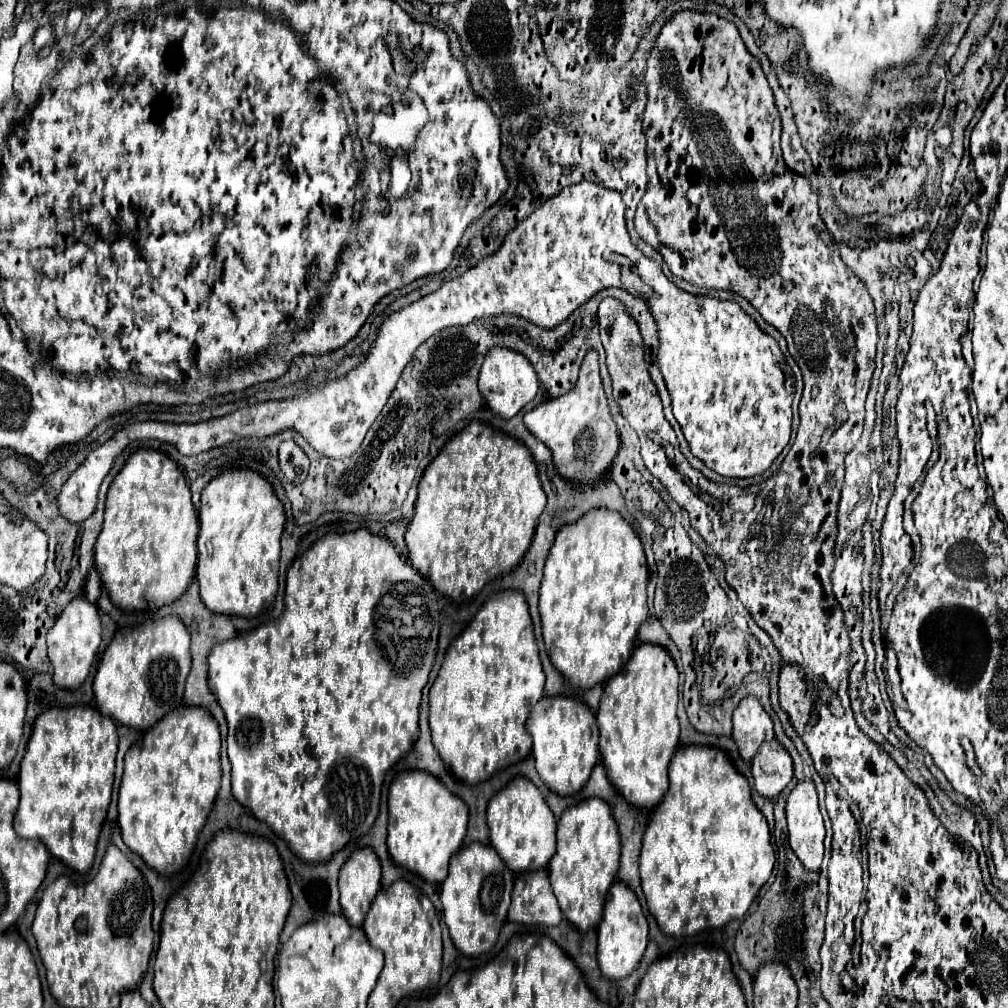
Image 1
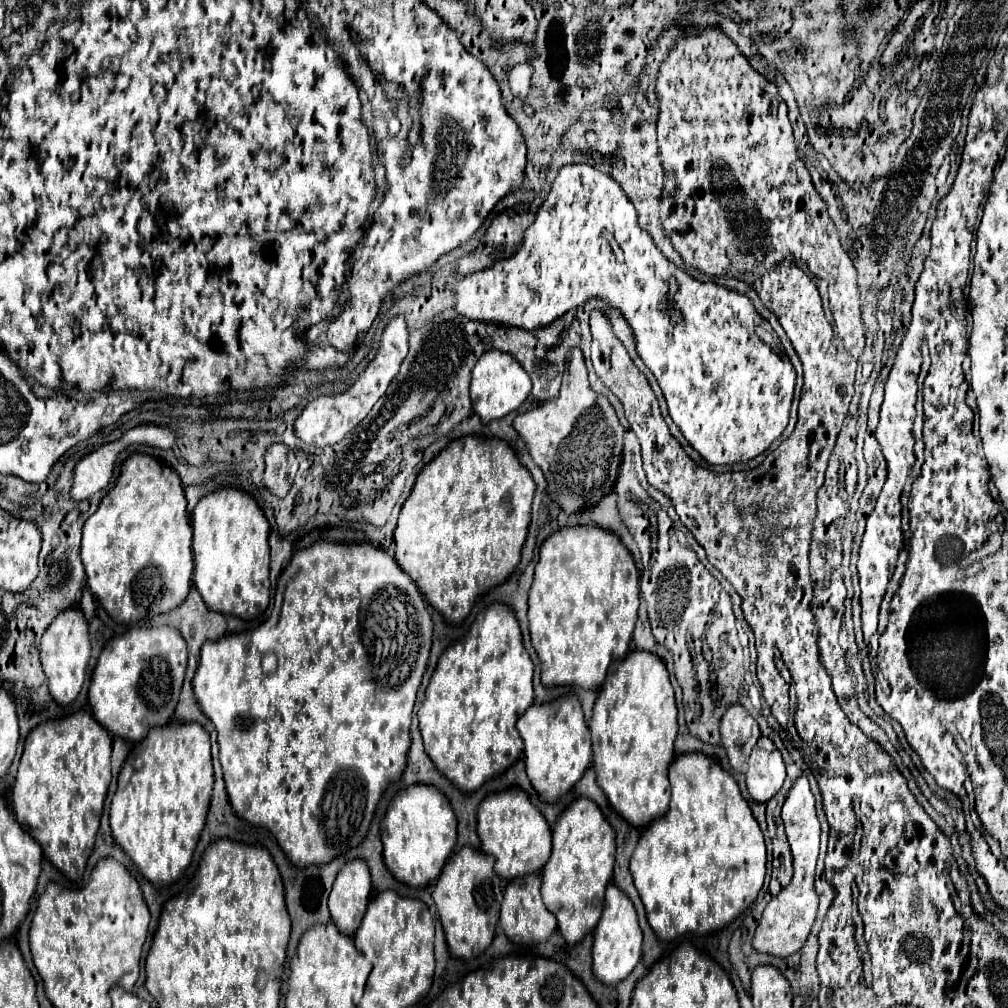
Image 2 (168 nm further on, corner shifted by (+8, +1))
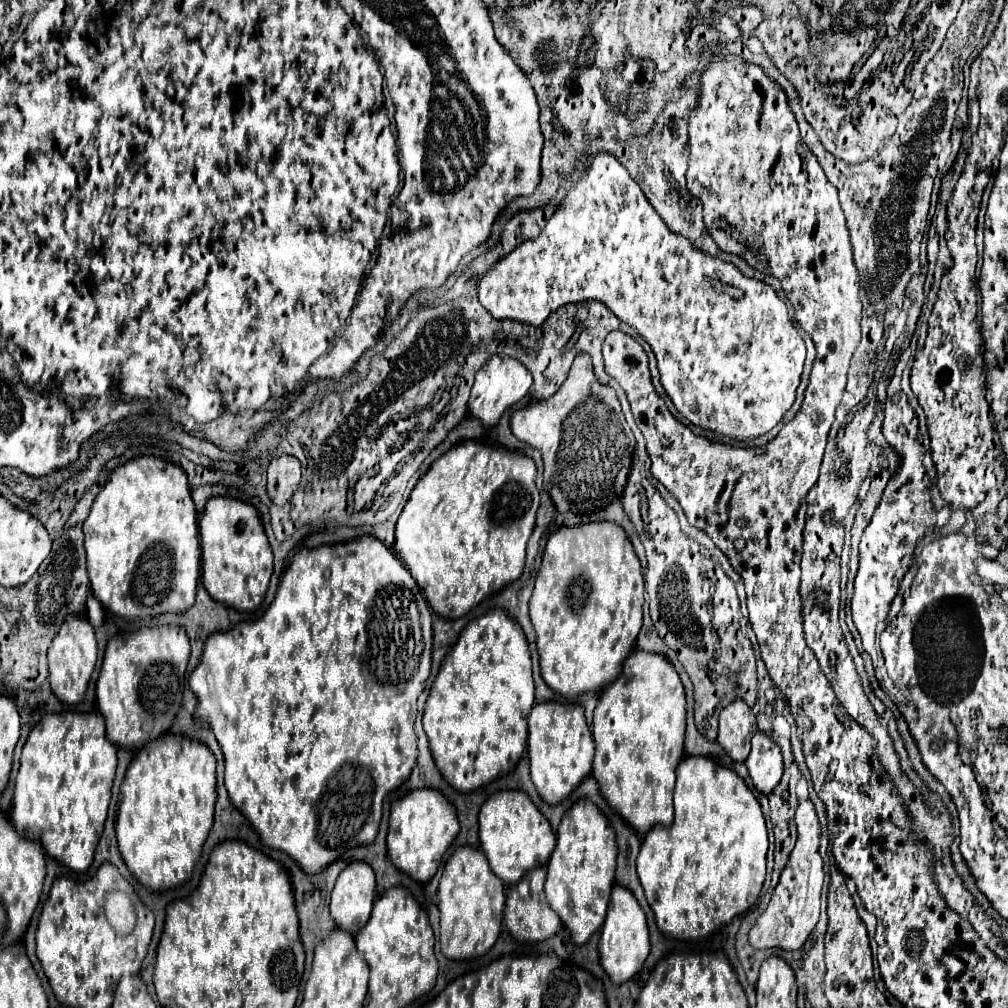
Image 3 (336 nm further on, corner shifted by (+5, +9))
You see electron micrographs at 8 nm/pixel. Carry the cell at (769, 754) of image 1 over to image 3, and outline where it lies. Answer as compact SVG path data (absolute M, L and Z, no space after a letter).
M756 732L752 738L752 750L746 758L746 766L758 792L770 794L778 786L784 770L778 744L764 732Z

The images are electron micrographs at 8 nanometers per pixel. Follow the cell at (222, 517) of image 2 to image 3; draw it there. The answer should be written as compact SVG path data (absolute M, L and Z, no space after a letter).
M216 496L208 500L198 524L202 546L202 584L208 594L242 612L258 608L272 576L272 550L256 508L236 498Z

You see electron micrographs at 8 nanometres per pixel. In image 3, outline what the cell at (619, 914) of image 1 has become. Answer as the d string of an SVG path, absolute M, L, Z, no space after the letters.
M622 886L612 888L608 914L606 914L606 922L602 926L598 950L600 950L600 964L614 984L624 984L634 974L638 974L650 954L646 916L642 912L638 900L634 900L634 894L628 888L622 888Z

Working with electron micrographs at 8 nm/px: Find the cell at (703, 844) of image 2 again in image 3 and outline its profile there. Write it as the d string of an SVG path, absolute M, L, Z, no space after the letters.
M684 756L682 764L678 764L674 810L676 818L672 826L654 826L646 834L636 862L638 876L662 934L678 940L706 938L758 900L766 876L768 832L760 802L744 780L706 756Z

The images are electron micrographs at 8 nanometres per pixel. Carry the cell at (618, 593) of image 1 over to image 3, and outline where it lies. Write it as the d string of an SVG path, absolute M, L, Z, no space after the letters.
M588 522L582 526L562 526L548 538L530 598L530 620L536 632L542 678L554 692L574 698L602 690L618 678L622 662L634 650L636 636L642 628L642 594L644 576L640 560L618 524Z

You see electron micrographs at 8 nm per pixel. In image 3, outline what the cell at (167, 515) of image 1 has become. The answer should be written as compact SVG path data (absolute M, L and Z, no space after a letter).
M138 456L118 466L96 496L84 522L84 548L92 594L112 614L134 620L188 610L194 604L200 580L200 534L186 472L156 456Z

